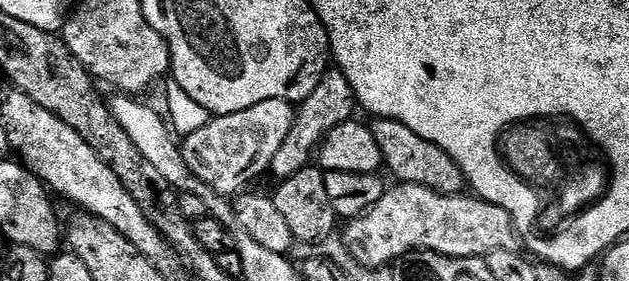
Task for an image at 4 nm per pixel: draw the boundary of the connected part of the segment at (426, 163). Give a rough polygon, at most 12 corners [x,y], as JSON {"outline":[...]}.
{"outline":[[369,124],[398,183],[441,195],[467,186],[460,165],[408,125]]}

